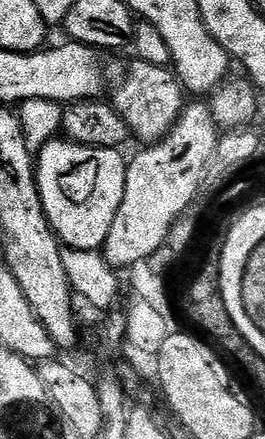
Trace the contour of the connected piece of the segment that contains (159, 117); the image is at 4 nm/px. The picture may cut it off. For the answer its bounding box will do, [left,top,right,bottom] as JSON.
[106,59,186,146]

